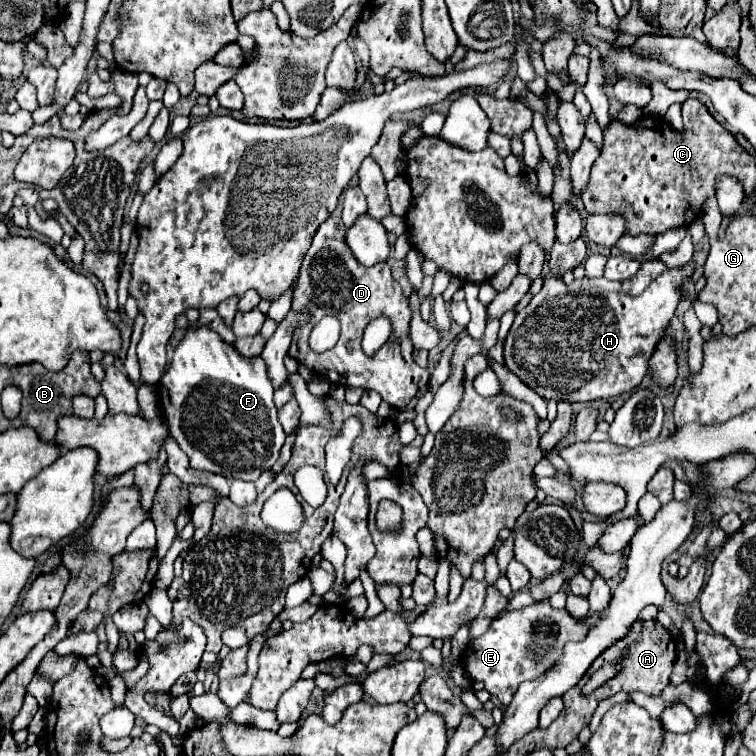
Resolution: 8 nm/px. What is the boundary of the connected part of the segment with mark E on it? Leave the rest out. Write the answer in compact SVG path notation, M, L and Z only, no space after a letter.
M536 602L522 610L506 612L494 620L482 636L470 640L462 662L472 680L484 682L486 690L494 694L504 706L508 706L520 682L540 678L540 674L544 674L544 670L548 670L548 666L560 658L564 644L572 640L584 640L588 626L592 626L596 618L600 618L600 614L574 618L566 608L552 608L550 602Z

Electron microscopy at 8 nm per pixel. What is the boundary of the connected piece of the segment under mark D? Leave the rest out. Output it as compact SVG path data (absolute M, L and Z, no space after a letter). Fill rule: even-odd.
M332 214L314 234L312 246L304 256L300 268L300 282L294 290L292 308L298 312L302 308L312 310L314 304L314 312L312 320L308 324L298 326L294 334L294 340L298 344L296 360L308 366L318 376L328 378L332 384L376 390L378 394L384 394L386 402L390 402L394 408L412 410L420 400L420 396L428 390L428 370L420 368L412 358L414 352L410 340L412 312L408 308L408 300L404 298L400 284L392 278L390 266L386 262L380 262L372 268L366 268L360 262L356 262L354 254L344 242L344 230L346 228L342 218ZM318 314L332 314L342 322L342 334L338 344L324 354L316 354L314 350L306 348L310 330L318 324ZM380 316L392 322L392 334L388 342L374 356L366 356L360 350L360 338L364 336L364 326L368 326L368 322Z

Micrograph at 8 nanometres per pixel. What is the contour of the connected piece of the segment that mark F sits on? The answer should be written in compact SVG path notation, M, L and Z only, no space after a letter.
M208 326L186 328L186 334L174 350L172 364L160 382L160 404L170 424L170 432L178 446L188 454L192 468L222 474L226 478L258 480L258 476L272 468L280 456L286 434L278 422L272 382L264 358L244 358L232 344L224 342L214 330L208 330Z

